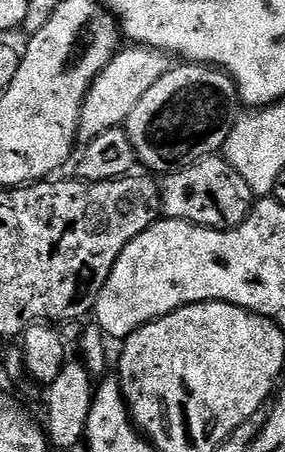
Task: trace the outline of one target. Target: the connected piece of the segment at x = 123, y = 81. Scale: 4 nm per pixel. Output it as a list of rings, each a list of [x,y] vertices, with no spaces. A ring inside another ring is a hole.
[[[122,48],[114,53],[107,67],[103,67],[101,74],[91,83],[81,103],[79,133],[82,138],[92,139],[103,135],[103,131],[124,126],[131,111],[135,111],[135,103],[139,103],[139,99],[143,99],[143,95],[147,95],[147,91],[151,91],[151,87],[169,72],[170,54],[162,53],[160,49],[129,48],[133,49]]]

